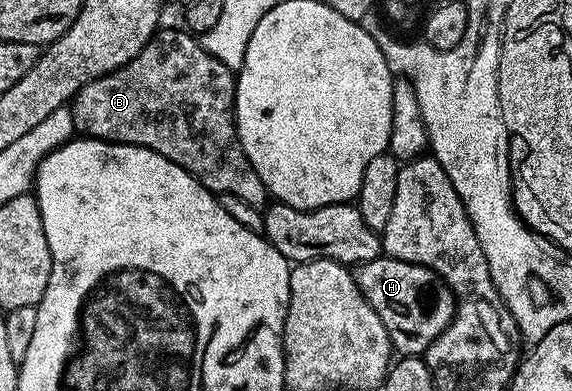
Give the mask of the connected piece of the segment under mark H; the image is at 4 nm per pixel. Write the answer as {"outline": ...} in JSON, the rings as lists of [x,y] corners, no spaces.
{"outline":[[[385,255],[353,266],[352,272],[356,287],[360,287],[372,311],[380,315],[380,323],[390,332],[390,344],[399,354],[407,357],[425,354],[426,348],[449,327],[456,302],[454,292],[439,273]]]}

